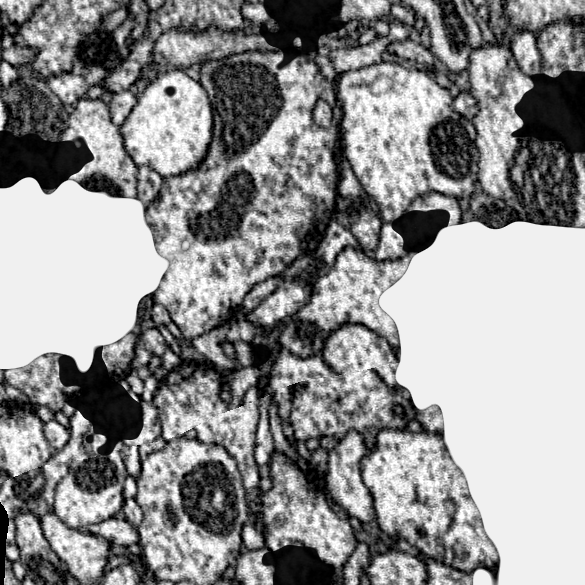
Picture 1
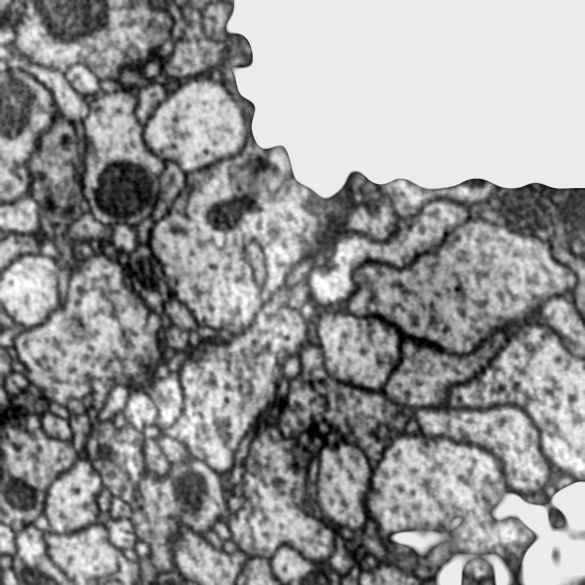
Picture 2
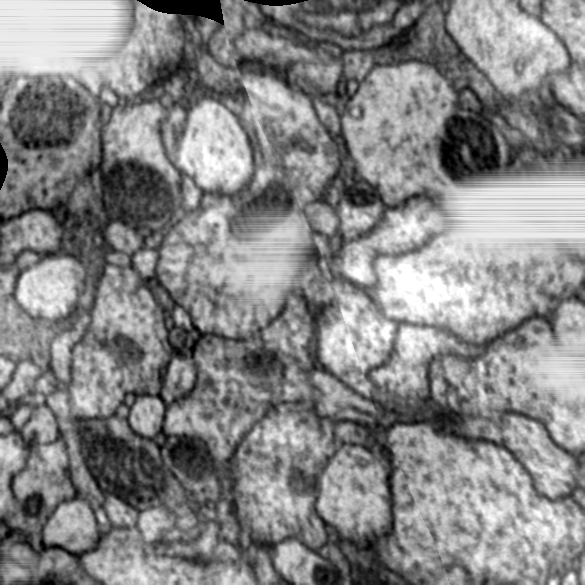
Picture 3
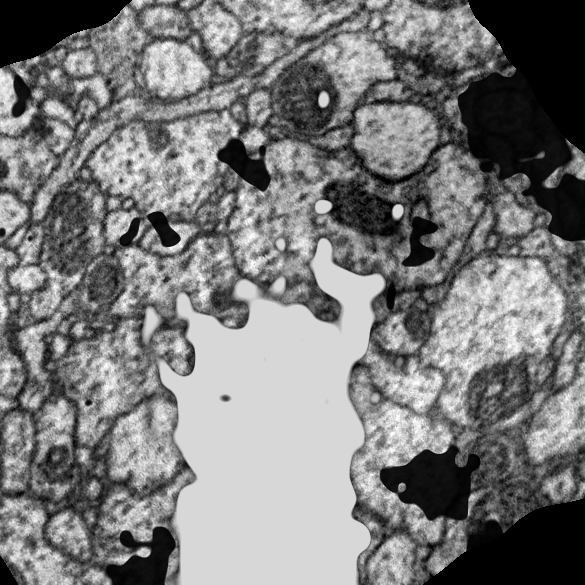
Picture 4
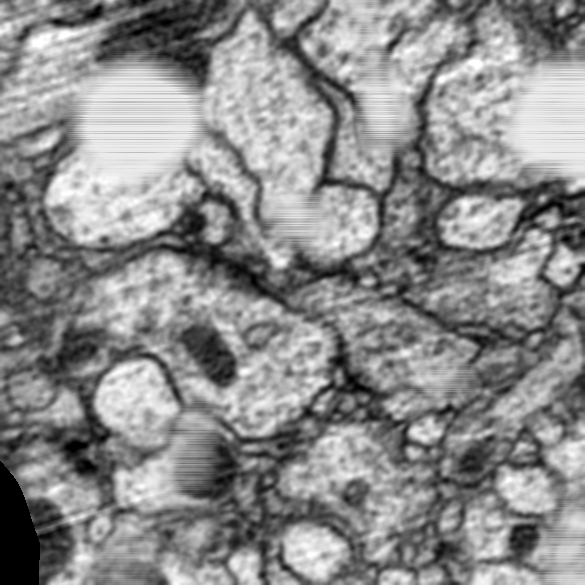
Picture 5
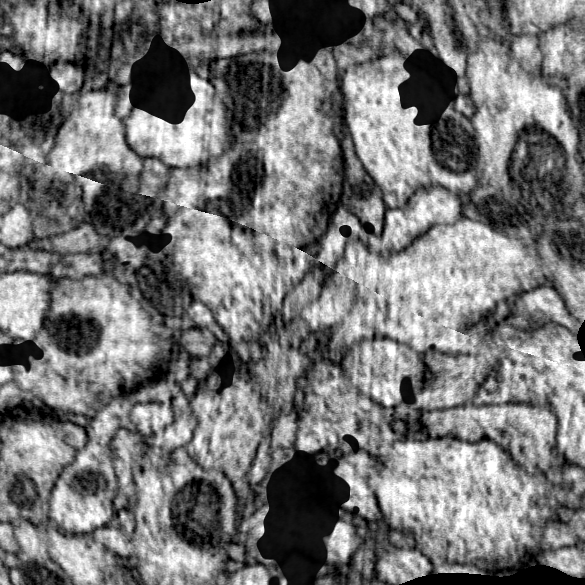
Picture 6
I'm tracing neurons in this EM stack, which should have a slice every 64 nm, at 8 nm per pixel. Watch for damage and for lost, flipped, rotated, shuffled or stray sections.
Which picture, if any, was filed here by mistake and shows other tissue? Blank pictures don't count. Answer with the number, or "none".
none

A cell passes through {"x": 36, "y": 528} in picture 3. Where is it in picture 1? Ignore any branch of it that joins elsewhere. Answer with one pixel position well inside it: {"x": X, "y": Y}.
{"x": 6, "y": 453}

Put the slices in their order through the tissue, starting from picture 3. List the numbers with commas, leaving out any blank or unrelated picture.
3, 4, 5, 2, 6, 1

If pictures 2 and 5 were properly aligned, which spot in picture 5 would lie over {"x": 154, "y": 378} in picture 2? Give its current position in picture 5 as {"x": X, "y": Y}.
{"x": 392, "y": 421}

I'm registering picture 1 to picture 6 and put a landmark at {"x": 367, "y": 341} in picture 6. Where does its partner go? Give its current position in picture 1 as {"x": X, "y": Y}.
{"x": 340, "y": 323}

